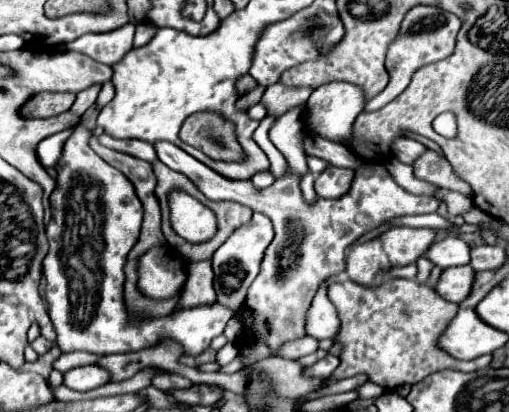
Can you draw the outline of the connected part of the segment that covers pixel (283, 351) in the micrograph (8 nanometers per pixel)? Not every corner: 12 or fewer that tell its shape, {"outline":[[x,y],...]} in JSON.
{"outline":[[311,336],[285,342],[277,356],[297,360],[317,350],[317,340]]}

